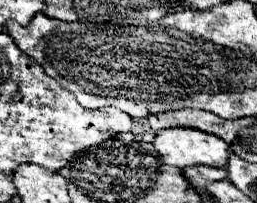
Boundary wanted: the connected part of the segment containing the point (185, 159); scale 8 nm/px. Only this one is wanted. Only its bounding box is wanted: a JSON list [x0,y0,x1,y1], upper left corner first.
[154,127,230,169]

